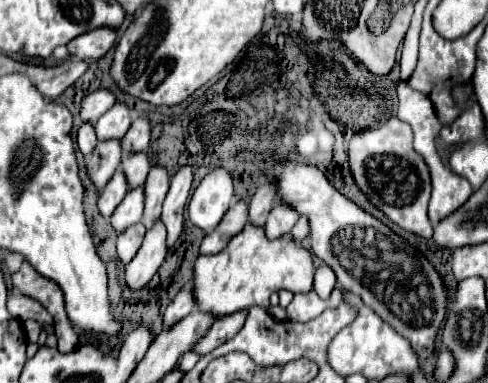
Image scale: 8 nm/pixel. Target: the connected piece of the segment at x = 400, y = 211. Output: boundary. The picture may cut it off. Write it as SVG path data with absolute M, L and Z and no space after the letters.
M399 118L387 120L377 130L363 130L355 134L347 146L351 174L357 186L367 194L367 198L389 216L391 222L401 228L431 238L433 226L427 218L427 202L431 196L431 176L423 162L423 156L413 148L413 132L407 122Z

